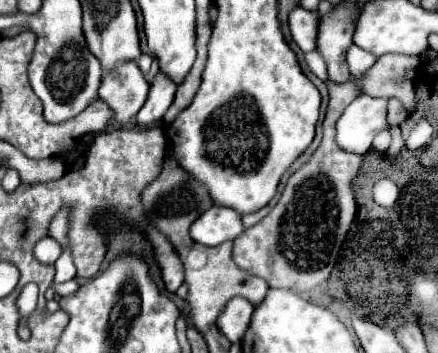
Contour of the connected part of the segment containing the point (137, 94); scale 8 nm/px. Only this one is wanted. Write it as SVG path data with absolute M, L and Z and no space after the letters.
M134 60L122 62L114 70L104 74L98 94L114 110L110 128L126 124L130 118L136 116L136 112L146 102L148 88L150 84L146 82Z

